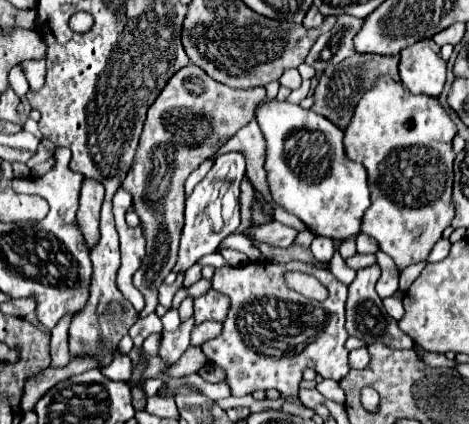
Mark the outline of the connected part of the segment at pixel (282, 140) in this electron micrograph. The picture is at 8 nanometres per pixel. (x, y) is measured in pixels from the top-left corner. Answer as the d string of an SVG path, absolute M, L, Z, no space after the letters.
M277 100L263 104L257 110L257 122L267 140L265 170L267 170L267 180L269 180L273 200L277 204L281 204L287 212L295 214L309 228L309 232L313 232L317 236L335 234L335 236L327 236L327 238L339 240L339 242L347 240L351 236L357 236L361 230L361 218L371 204L369 202L369 186L367 186L365 168L361 164L349 160L343 150L343 132L333 122L315 114L313 110L305 110L297 104L277 102Z

